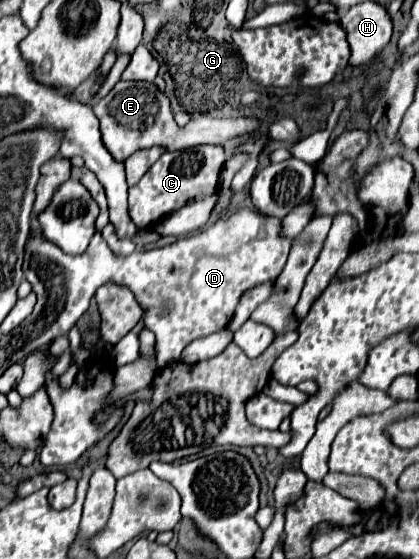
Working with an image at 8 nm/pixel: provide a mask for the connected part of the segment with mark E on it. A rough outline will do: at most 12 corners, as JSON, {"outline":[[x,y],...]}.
{"outline":[[121,79],[93,105],[117,161],[163,145],[223,145],[257,117],[205,117],[179,127],[169,99]]}

